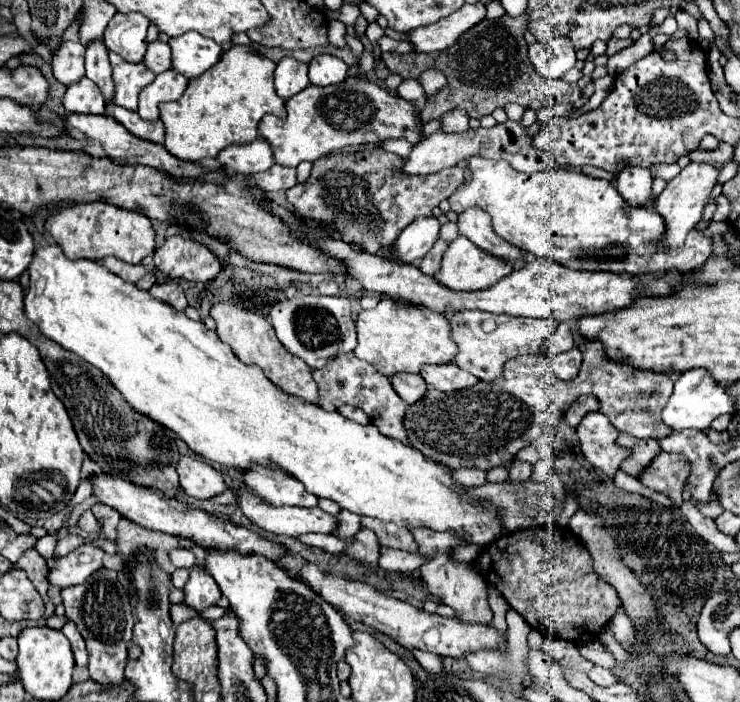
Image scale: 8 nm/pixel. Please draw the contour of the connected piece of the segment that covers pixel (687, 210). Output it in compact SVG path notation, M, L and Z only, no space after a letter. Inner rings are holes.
M692 162L674 180L668 182L666 190L656 198L656 204L654 204L656 212L664 218L666 230L658 242L650 244L650 248L680 248L680 246L684 246L688 232L692 228L696 228L696 224L702 218L704 206L708 204L708 198L710 198L714 184L716 184L716 178L718 178L718 170L714 166Z

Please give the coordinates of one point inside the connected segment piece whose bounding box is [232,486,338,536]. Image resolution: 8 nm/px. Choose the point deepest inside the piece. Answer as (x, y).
(289, 520)

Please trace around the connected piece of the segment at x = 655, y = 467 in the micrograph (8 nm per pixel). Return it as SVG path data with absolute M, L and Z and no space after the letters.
M662 452L640 476L640 482L652 490L668 494L676 506L682 504L682 490L690 476L688 460L682 454Z

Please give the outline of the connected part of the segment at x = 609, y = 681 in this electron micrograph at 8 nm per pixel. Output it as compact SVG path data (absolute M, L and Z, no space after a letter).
M594 666L594 668L588 672L588 678L590 678L594 684L598 684L598 686L612 686L612 684L618 682L616 676L614 676L610 670L600 668L600 666Z

